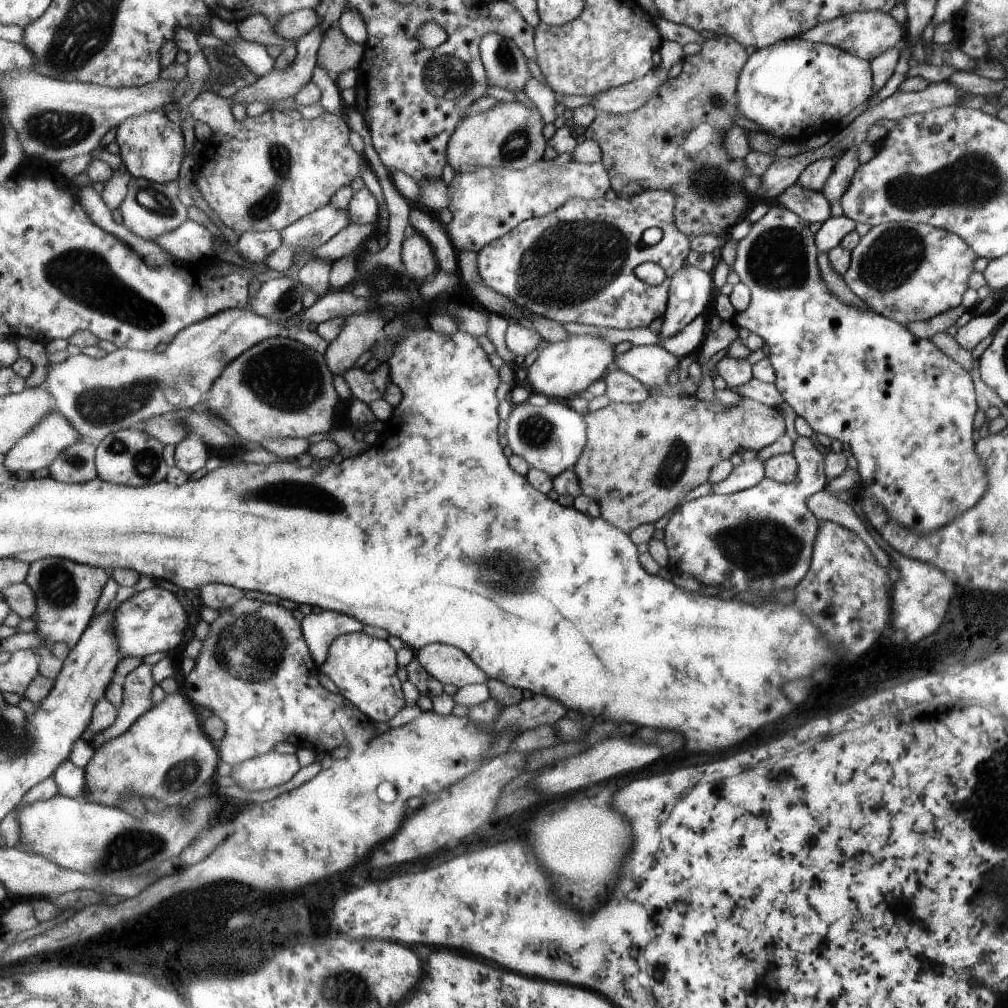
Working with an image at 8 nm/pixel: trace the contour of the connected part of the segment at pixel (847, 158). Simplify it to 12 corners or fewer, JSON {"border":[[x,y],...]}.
{"border":[[856,146],[845,149],[820,190],[840,199],[858,166]]}

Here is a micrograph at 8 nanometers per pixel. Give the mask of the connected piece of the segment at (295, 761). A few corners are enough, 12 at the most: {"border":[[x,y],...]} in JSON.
{"border":[[269,751],[232,767],[251,792],[289,782],[300,758]]}

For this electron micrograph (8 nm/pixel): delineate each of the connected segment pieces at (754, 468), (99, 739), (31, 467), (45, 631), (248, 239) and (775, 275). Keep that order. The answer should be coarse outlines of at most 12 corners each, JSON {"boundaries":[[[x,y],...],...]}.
{"boundaries":[[[753,459],[731,469],[711,493],[726,495],[755,486],[763,463]],[[141,663],[126,677],[117,720],[91,744],[99,748],[125,734],[153,707],[158,682]],[[61,412],[5,455],[10,470],[37,472],[83,438]],[[62,558],[31,565],[35,631],[72,649],[110,576]],[[280,231],[241,234],[239,254],[251,264],[281,246]],[[779,204],[737,242],[779,394],[929,536],[985,494],[971,374],[826,287]]]}

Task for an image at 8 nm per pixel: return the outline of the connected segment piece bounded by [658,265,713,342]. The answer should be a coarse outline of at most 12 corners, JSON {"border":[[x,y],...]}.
{"border":[[681,266],[670,278],[660,340],[702,314],[711,273]]}

